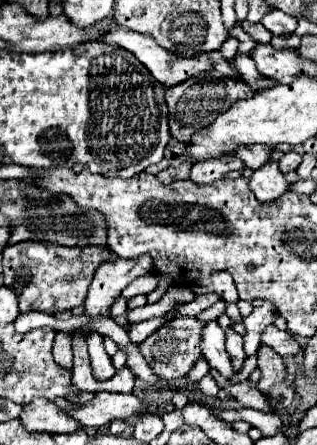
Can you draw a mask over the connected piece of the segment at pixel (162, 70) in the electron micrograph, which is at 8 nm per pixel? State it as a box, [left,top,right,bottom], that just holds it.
[103,27,243,87]

